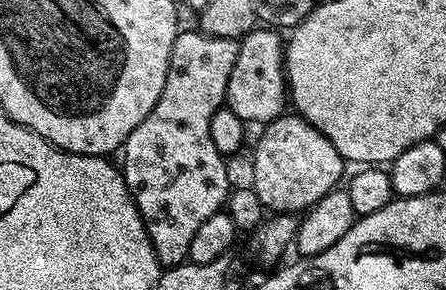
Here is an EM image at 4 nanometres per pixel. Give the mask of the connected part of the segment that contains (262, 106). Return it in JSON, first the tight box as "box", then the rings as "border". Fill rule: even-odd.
{"box":[225,28,286,124],"border":[[[258,28],[240,39],[239,56],[235,56],[235,68],[231,68],[231,80],[227,80],[225,105],[247,124],[268,124],[286,113],[285,48],[276,29]]]}

